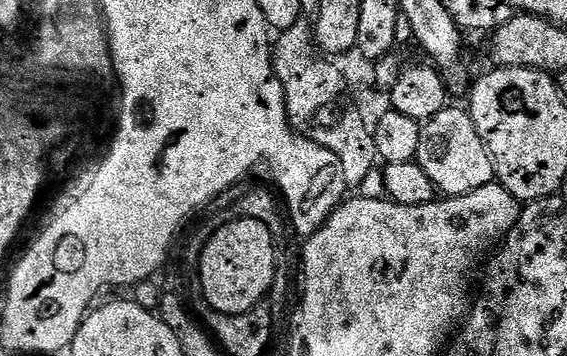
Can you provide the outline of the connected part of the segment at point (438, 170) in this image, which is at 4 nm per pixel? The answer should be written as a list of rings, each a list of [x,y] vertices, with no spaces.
[[[455,104],[445,106],[442,112],[421,125],[414,161],[420,165],[422,172],[426,172],[426,176],[430,176],[441,195],[454,198],[490,184],[496,176],[492,157],[482,136],[478,136],[478,128],[474,128],[471,114],[467,109],[460,107],[459,110]]]

